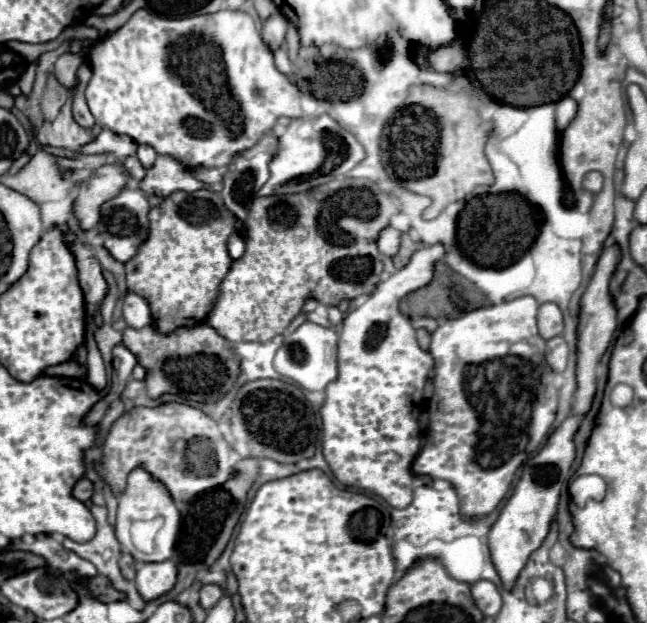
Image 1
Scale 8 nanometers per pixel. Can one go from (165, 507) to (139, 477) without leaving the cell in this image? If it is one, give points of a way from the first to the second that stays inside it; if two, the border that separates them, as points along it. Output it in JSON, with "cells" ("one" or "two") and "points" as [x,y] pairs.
{"cells":"one","points":[[151,493]]}

